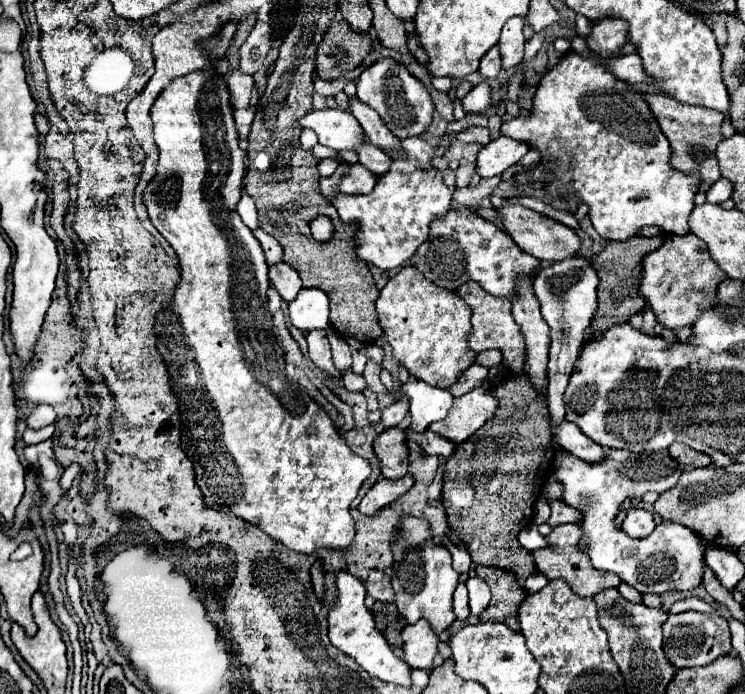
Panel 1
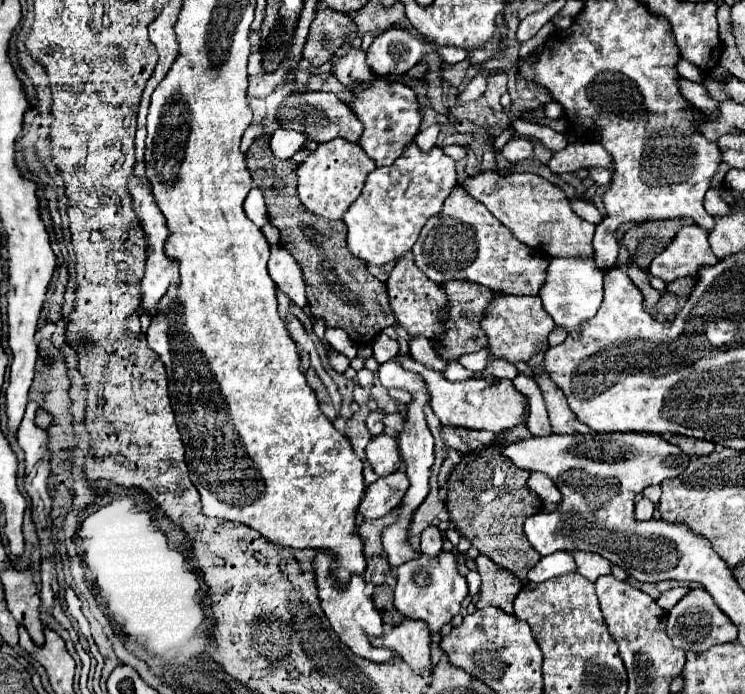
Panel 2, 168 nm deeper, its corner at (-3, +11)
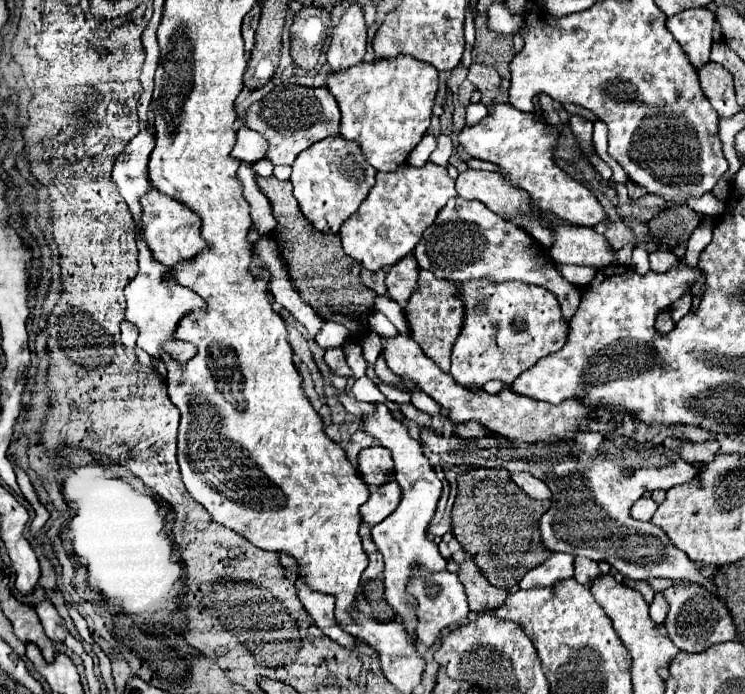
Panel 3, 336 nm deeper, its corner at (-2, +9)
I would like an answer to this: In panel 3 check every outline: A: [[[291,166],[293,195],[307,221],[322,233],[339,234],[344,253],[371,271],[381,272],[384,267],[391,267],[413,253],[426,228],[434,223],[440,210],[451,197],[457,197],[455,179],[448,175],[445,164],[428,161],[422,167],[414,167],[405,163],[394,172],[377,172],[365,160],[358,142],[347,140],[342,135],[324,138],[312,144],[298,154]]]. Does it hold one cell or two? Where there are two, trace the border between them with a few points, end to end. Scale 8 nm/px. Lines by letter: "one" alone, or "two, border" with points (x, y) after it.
A: two, border (377, 172), (368, 193), (357, 209), (339, 228), (339, 233)

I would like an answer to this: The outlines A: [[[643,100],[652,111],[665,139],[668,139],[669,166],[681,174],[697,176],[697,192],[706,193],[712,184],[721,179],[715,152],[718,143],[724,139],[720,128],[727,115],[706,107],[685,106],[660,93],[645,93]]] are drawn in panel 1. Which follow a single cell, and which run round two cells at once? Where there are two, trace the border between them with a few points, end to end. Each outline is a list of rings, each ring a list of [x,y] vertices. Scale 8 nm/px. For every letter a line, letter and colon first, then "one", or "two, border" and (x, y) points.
A: one

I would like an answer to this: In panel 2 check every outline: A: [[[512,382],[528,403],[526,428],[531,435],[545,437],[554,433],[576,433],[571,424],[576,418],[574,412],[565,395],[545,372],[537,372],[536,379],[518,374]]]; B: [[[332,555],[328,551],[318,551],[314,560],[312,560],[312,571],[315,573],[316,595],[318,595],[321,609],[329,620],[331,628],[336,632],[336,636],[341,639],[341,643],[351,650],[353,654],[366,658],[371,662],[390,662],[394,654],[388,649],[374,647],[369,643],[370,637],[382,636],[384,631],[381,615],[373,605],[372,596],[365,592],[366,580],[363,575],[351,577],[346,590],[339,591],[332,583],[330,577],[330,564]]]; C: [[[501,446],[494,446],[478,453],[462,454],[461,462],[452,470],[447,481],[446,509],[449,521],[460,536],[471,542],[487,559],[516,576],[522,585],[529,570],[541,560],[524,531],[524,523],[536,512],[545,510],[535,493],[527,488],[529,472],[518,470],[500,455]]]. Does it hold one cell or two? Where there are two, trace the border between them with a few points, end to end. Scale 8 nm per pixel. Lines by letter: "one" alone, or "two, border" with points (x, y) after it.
A: two, border (536, 379), (536, 383), (544, 398), (551, 429), (554, 432)
B: one
C: one

